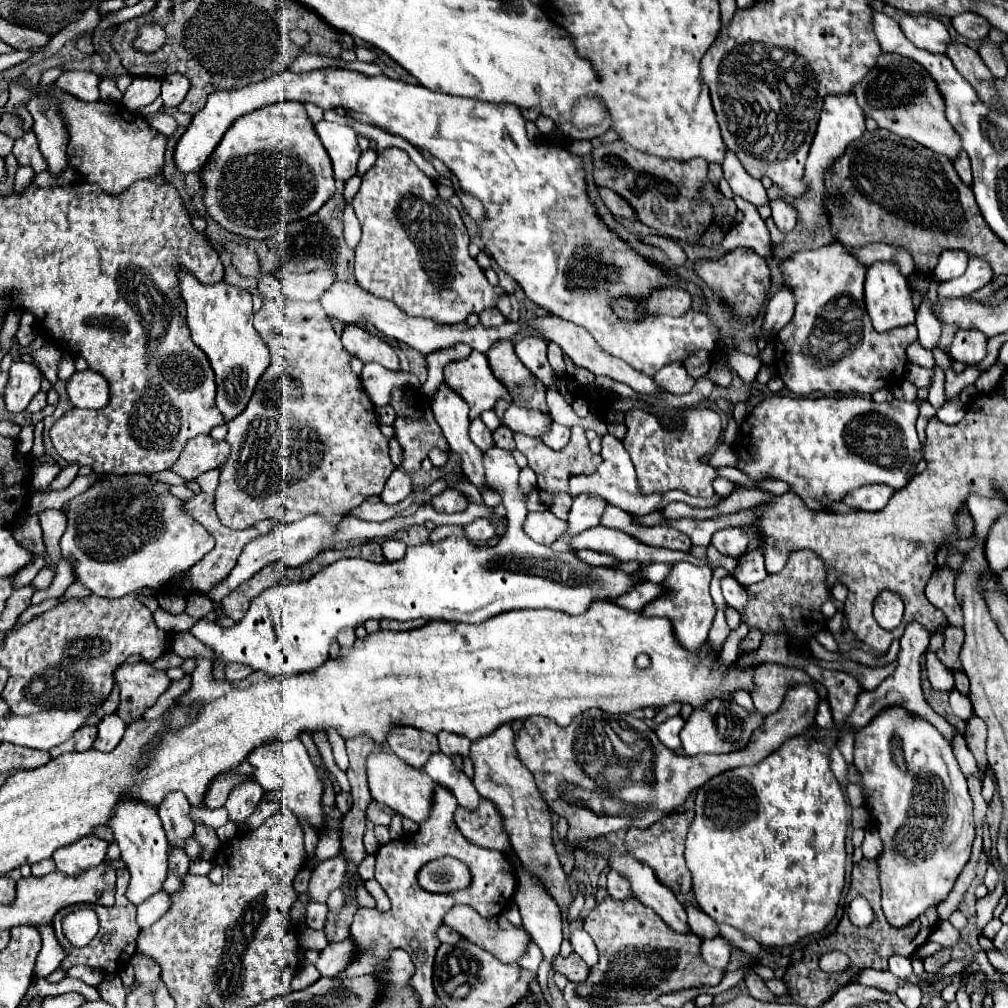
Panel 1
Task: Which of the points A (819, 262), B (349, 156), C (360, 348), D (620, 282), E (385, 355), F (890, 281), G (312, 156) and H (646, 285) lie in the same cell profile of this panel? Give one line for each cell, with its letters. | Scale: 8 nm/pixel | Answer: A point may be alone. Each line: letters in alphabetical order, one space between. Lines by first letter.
A
B
C E
D H
F
G

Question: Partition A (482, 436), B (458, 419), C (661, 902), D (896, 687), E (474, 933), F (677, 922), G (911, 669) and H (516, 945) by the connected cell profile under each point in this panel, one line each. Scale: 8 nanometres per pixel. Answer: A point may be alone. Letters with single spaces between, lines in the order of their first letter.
A
B
C F
D G
E H

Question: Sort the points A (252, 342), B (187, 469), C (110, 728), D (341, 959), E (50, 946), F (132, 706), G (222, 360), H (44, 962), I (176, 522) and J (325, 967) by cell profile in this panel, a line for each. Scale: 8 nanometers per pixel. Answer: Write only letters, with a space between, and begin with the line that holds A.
A G
B
C
D J
E H
F
I

